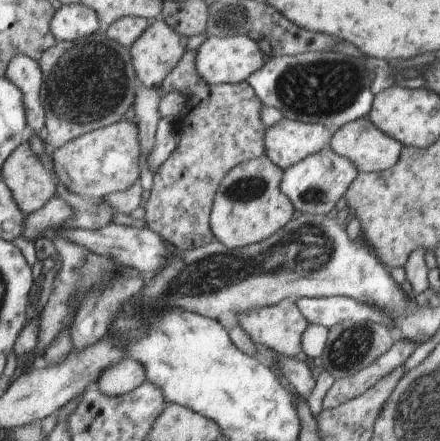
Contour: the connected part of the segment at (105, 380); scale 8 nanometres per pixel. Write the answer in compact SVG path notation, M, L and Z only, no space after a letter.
M121 358L99 374L94 381L95 387L103 396L128 394L144 382L142 365L129 358Z

